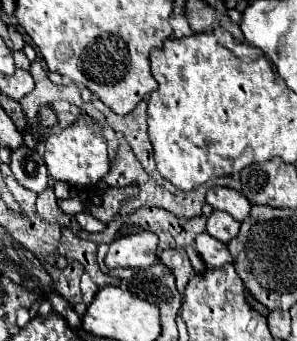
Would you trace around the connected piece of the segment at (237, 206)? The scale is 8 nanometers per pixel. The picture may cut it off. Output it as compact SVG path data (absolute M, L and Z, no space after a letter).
M211 187L207 191L207 203L213 209L221 209L221 211L229 213L237 221L243 221L251 211L251 203L247 201L247 197L229 187Z

